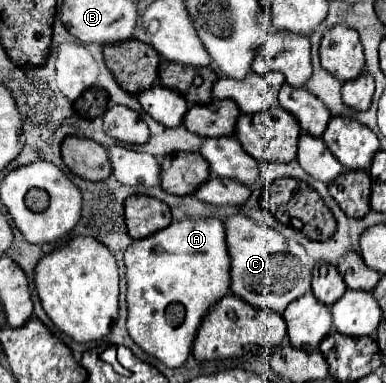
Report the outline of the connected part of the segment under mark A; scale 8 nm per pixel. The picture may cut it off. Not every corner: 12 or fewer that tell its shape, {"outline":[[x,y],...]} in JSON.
{"outline":[[217,217],[125,251],[127,331],[167,367],[229,291]]}

